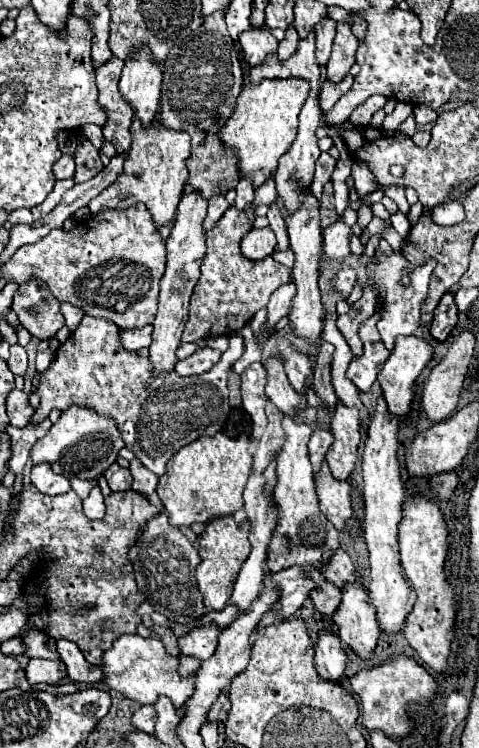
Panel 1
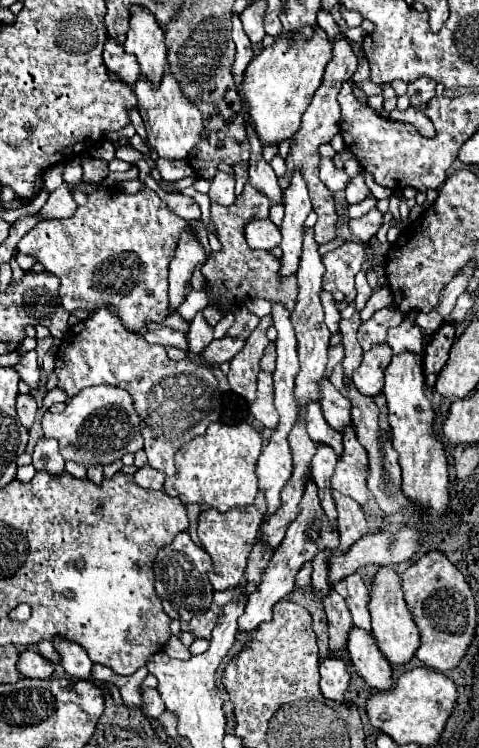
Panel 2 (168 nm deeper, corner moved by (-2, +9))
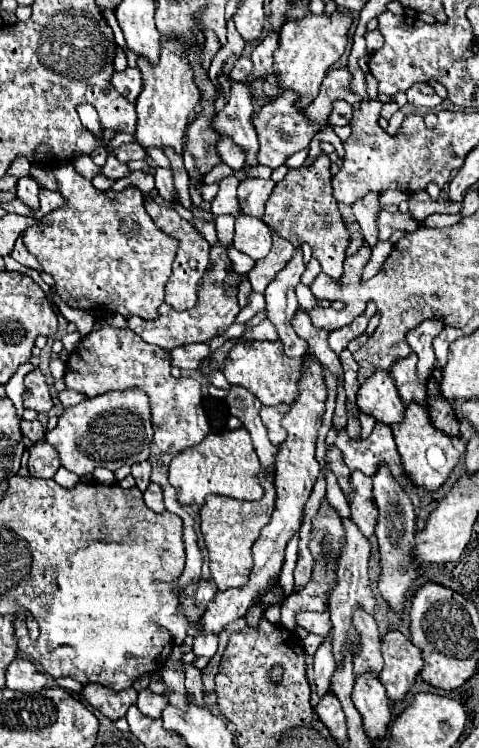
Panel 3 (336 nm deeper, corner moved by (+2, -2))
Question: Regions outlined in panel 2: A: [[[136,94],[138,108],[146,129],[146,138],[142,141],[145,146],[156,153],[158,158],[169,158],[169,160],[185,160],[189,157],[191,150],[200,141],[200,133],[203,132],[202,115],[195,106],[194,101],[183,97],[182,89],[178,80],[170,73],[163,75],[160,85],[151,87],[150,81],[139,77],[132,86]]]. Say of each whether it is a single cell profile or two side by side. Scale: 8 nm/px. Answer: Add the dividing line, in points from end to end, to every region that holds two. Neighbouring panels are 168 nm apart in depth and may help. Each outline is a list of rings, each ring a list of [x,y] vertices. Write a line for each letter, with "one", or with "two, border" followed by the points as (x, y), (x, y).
A: one

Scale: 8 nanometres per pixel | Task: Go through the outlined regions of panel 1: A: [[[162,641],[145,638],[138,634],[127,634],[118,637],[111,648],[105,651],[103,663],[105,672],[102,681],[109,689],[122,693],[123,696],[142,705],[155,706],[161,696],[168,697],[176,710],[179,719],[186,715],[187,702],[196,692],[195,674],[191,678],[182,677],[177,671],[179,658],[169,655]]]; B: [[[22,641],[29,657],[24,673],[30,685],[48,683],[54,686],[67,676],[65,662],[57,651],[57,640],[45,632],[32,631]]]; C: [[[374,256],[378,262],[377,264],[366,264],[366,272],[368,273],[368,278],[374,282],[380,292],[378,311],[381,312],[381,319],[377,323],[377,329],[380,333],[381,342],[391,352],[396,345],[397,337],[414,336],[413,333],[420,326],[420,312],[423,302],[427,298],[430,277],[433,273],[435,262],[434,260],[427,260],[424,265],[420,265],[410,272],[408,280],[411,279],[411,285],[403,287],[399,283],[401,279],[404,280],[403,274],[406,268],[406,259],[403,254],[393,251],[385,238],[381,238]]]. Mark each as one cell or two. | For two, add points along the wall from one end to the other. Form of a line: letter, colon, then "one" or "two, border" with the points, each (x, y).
A: one
B: two, border (29, 658), (39, 657), (60, 660)
C: one

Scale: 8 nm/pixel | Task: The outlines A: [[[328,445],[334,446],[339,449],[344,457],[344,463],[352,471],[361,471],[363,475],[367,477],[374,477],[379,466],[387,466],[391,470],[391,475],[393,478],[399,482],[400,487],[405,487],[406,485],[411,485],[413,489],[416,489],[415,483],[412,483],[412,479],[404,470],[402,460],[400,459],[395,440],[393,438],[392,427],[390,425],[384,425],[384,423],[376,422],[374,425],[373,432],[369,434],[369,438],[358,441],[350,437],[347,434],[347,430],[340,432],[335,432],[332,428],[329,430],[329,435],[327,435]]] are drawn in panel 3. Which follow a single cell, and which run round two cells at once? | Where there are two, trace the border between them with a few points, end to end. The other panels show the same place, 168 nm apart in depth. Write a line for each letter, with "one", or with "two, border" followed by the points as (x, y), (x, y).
A: one

